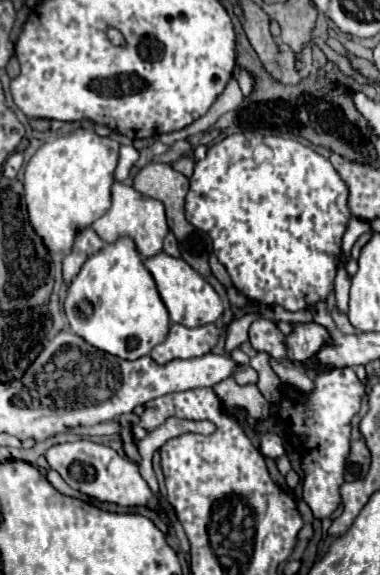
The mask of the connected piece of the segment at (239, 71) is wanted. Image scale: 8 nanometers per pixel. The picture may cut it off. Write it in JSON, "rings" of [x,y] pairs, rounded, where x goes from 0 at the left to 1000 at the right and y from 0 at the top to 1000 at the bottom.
{"rings":[[[621,115],[621,118],[616,118],[616,125],[611,125],[611,136],[621,136],[621,143],[626,143],[632,157],[642,160],[642,167],[658,167],[663,150],[668,150],[668,132],[663,132],[647,118]]]}

